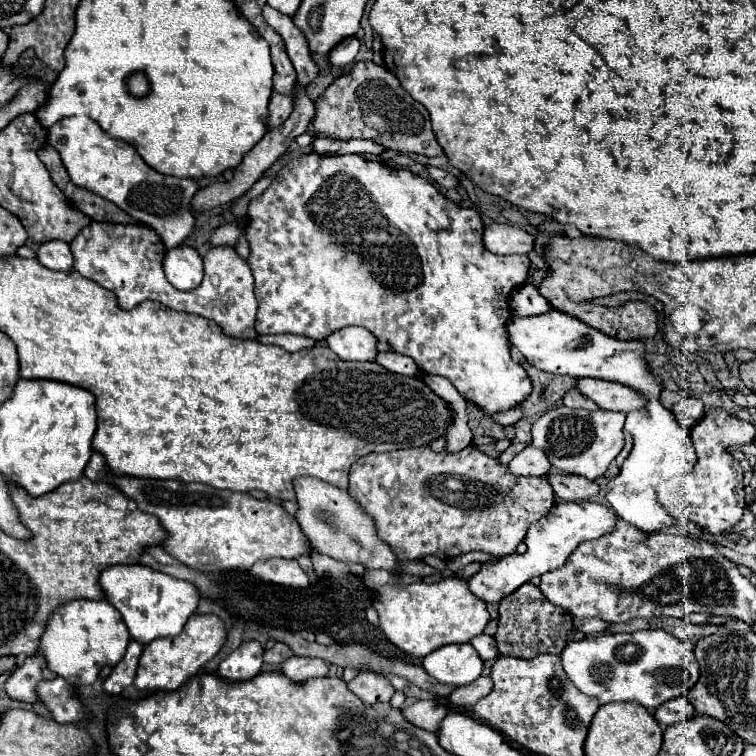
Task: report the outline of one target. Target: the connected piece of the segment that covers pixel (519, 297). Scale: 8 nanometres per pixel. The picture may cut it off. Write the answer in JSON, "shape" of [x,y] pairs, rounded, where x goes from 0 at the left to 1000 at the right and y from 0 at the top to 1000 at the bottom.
{"shape":[[[692,374],[692,377],[676,390],[676,409],[679,409],[679,417],[700,419],[700,417],[724,414],[729,406],[726,406],[724,396],[710,385],[708,377]]]}

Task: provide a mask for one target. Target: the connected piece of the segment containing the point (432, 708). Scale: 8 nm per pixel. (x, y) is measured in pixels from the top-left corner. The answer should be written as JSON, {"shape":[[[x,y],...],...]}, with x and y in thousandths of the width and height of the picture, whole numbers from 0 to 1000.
{"shape":[[[552,927],[549,933],[530,938],[530,943],[549,962],[557,962],[562,967],[575,970],[586,946],[591,943],[591,935],[583,933],[581,927]]]}

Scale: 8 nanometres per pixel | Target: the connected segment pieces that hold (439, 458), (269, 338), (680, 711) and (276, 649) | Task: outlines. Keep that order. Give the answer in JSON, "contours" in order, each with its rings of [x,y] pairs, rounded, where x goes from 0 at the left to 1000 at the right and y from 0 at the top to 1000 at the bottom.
{"contours":[[[[565,589],[512,599],[488,599],[467,612],[462,652],[472,657],[480,673],[496,687],[499,708],[520,724],[530,742],[549,742],[562,734],[583,737],[583,729],[575,726],[602,726],[602,737],[620,729],[676,734],[694,713],[700,692],[724,681],[734,665],[731,647],[721,639],[721,631],[681,631],[668,615],[660,615],[657,607],[623,589],[607,599],[573,599]]],[[[377,440],[377,443],[345,443],[343,451],[345,454],[358,454],[358,456],[372,456],[380,464],[396,464],[396,462],[409,462],[409,459],[419,456],[419,451],[411,448],[411,446],[385,443],[385,440]]],[[[906,919],[877,930],[866,940],[866,951],[872,954],[872,959],[893,959],[893,956],[901,956],[906,951],[914,951],[917,946],[919,946],[919,938]]],[[[364,851],[356,861],[351,861],[348,877],[353,877],[353,880],[372,880],[385,866],[388,866],[388,861],[377,851]]]]}

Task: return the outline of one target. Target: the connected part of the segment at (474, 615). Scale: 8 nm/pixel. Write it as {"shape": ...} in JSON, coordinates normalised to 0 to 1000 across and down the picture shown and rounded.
{"shape":[[[586,766],[581,771],[552,769],[541,774],[517,769],[499,782],[493,803],[501,811],[501,829],[507,840],[522,856],[546,869],[562,869],[594,851],[620,851],[626,843],[636,840],[647,824],[642,798],[620,782],[612,766]]]}

